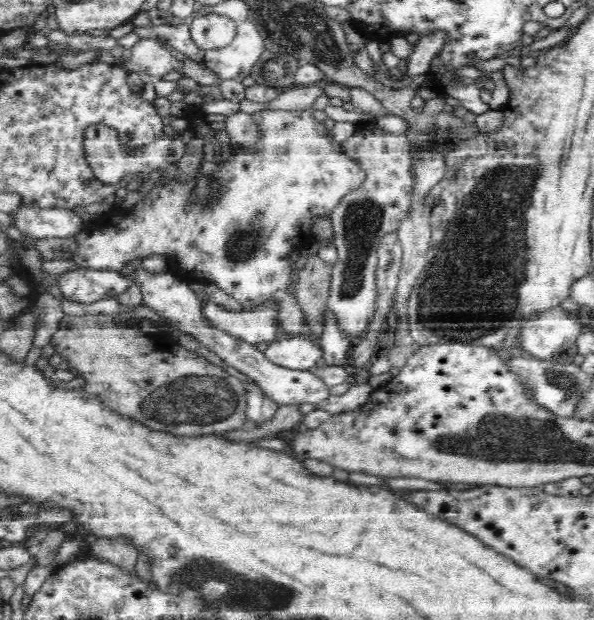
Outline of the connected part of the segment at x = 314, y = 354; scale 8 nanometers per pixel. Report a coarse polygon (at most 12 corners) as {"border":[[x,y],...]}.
{"border":[[303,334],[267,344],[264,357],[279,366],[308,370],[322,350]]}

